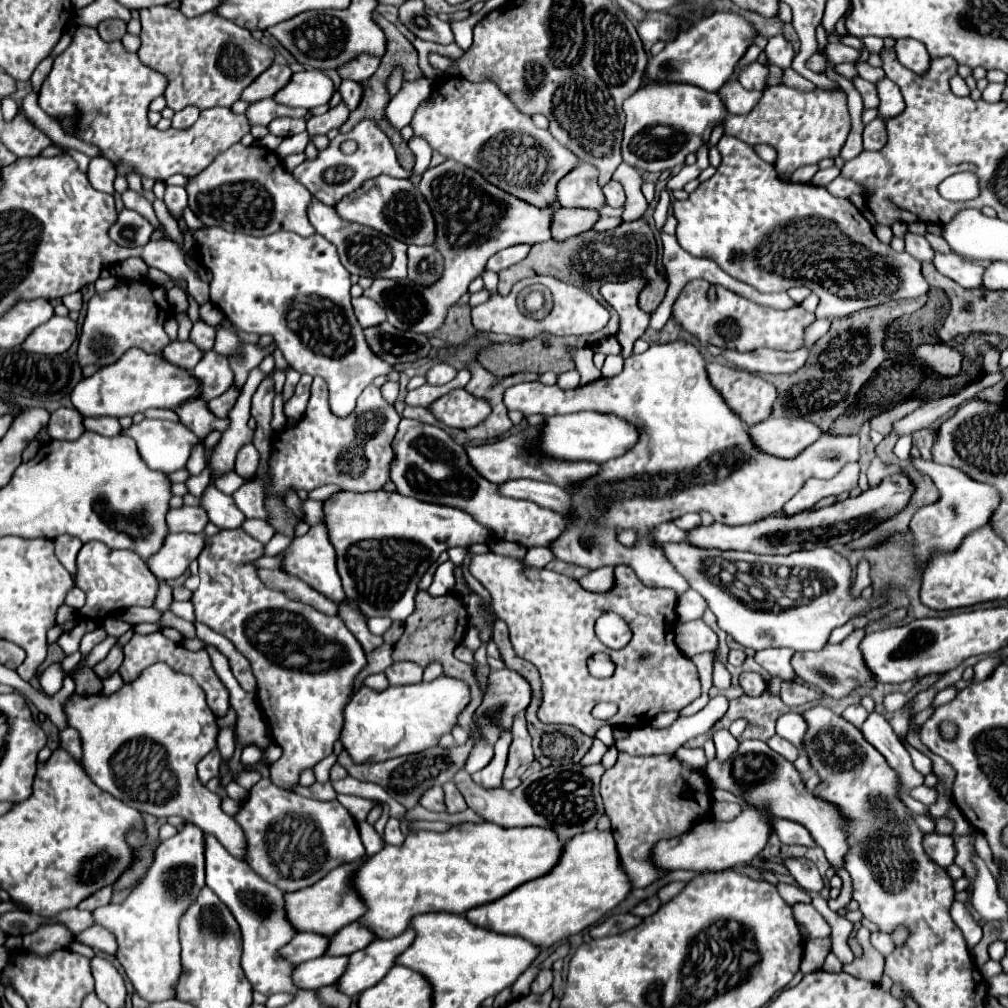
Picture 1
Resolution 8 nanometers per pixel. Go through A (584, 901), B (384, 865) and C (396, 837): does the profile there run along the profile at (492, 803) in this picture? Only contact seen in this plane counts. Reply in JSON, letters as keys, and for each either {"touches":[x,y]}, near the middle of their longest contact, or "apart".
{"A":{"touches":[580,833]},"B":{"touches":[526,826]},"C":"apart"}

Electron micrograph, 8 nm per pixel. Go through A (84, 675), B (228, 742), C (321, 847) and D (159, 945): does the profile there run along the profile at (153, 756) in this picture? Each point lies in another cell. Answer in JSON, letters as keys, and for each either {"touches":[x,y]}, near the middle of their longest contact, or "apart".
{"A":{"touches":[85,695]},"B":{"touches":[216,738]},"C":{"touches":[244,835]},"D":{"touches":[197,826]}}

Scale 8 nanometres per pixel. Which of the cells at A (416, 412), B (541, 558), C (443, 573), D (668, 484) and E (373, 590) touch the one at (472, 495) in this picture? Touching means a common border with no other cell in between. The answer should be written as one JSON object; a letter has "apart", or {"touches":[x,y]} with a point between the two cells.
{"A":{"touches":[421,421]},"B":{"touches":[539,546]},"C":"apart","D":{"touches":[559,536]},"E":{"touches":[449,506]}}

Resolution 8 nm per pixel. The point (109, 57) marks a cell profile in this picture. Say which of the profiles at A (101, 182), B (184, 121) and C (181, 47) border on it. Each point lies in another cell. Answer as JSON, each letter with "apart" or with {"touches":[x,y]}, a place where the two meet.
{"A":{"touches":[111,162]},"B":{"touches":[187,127]},"C":{"touches":[154,71]}}

